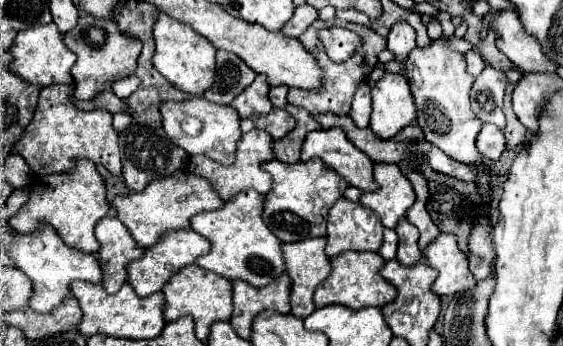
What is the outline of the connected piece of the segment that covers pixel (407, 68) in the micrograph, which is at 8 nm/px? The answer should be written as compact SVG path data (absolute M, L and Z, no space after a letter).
M440 37L430 41L428 47L416 47L410 51L408 59L400 65L396 61L386 63L390 73L404 73L410 81L410 93L414 97L418 109L418 125L424 131L424 139L434 147L442 149L448 157L468 163L468 165L484 165L484 157L476 149L476 137L480 133L482 123L474 117L470 109L470 89L474 85L474 77L466 71L466 59L462 53L450 47L448 37Z

